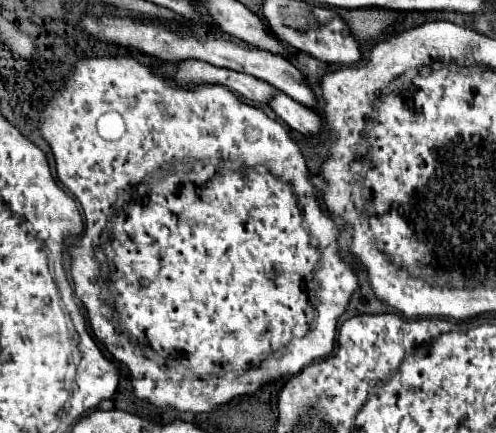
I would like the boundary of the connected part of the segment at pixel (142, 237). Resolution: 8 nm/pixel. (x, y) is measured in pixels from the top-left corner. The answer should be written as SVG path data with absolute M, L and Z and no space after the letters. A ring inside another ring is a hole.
M84 58L84 60L80 60L80 62L76 64L76 70L74 70L74 72L72 72L66 80L64 80L64 90L60 90L60 94L56 94L56 96L48 102L48 106L46 106L44 114L42 114L42 120L40 120L40 128L42 128L42 136L44 136L44 138L48 140L48 144L52 146L52 152L54 152L54 158L56 158L56 172L58 172L60 182L62 182L66 188L70 188L70 190L74 192L74 196L80 200L82 210L84 210L84 224L86 224L86 232L84 232L84 236L82 236L82 238L78 238L78 240L76 240L76 246L72 246L72 256L74 256L74 260L72 260L72 278L74 278L74 284L76 284L76 296L80 298L80 302L82 302L82 306L84 306L84 310L86 310L86 316L88 316L88 320L90 320L90 326L92 326L92 330L94 330L96 338L98 338L98 340L102 340L102 342L106 344L108 352L110 352L116 360L120 360L120 362L128 368L128 374L130 374L130 378L132 378L132 386L134 386L134 392L136 392L136 396L138 396L138 398L146 398L146 400L150 400L152 404L156 404L158 408L176 406L178 410L184 410L184 412L196 412L196 414L198 414L198 412L210 412L212 408L216 408L216 406L220 406L220 404L230 402L234 396L252 394L252 392L254 392L256 388L260 388L264 382L270 382L270 380L280 378L280 376L284 376L284 374L296 374L296 372L298 372L298 370L302 370L304 366L312 364L314 360L326 358L326 356L332 352L332 348L334 348L334 338L336 338L336 322L338 322L338 318L344 314L344 310L346 310L346 306L348 306L348 300L350 300L352 292L354 292L354 290L356 290L356 286L358 286L358 280L356 280L356 274L354 274L352 266L350 266L350 264L342 264L342 262L340 262L340 258L338 258L338 252L336 252L336 236L338 236L338 228L334 226L334 222L332 222L328 216L324 216L324 214L318 210L316 192L314 192L312 182L308 180L308 168L306 168L304 156L302 156L300 148L296 146L296 142L294 142L294 140L288 136L288 132L282 128L282 124L278 124L276 120L268 118L268 116L266 116L260 108L250 106L250 104L244 104L244 102L242 102L242 100L240 100L234 92L230 92L230 90L228 90L228 88L224 88L224 86L192 86L192 88L166 86L166 82L164 82L160 76L156 76L150 68L146 68L146 66L138 64L134 58ZM182 158L186 158L186 162L188 162L188 164L170 164L170 166L176 166L176 168L174 168L174 172L164 174L164 170L162 170L162 162L182 162ZM190 158L212 158L214 162L212 162L212 160L206 160L206 162L194 160L194 162L190 162ZM228 160L240 160L240 162L246 162L246 166L251 166L253 168L246 168L244 164L242 164L242 166L236 166L234 162L228 162ZM128 182L140 182L140 184L138 184L138 186L134 186L128 194L124 194L124 192L126 192L126 184L128 184ZM118 194L124 194L124 198L120 198L120 200L118 200L118 204L116 204L116 208L114 208L112 204L114 204L114 198L118 198ZM316 278L318 278L318 298L314 298L314 290L310 290L310 288L312 288L312 286L310 286L310 282L312 282L312 280L316 282ZM312 300L316 302L316 312L318 312L314 322L310 322L310 320L314 318ZM124 334L128 334L128 336L136 338L136 340L138 340L138 342L142 342L142 344L150 344L150 346L158 352L158 356L166 362L166 365L157 361L156 353L150 347L140 346L140 344L132 341ZM264 358L266 358L266 362L262 362L262 366L258 366L258 368L254 366L254 370L242 370L242 368L248 368L248 366L252 366L252 364L256 364L256 362L260 362L260 360L264 360ZM182 364L184 364L184 366L186 366L192 374L208 377L190 378L190 374L182 374Z

